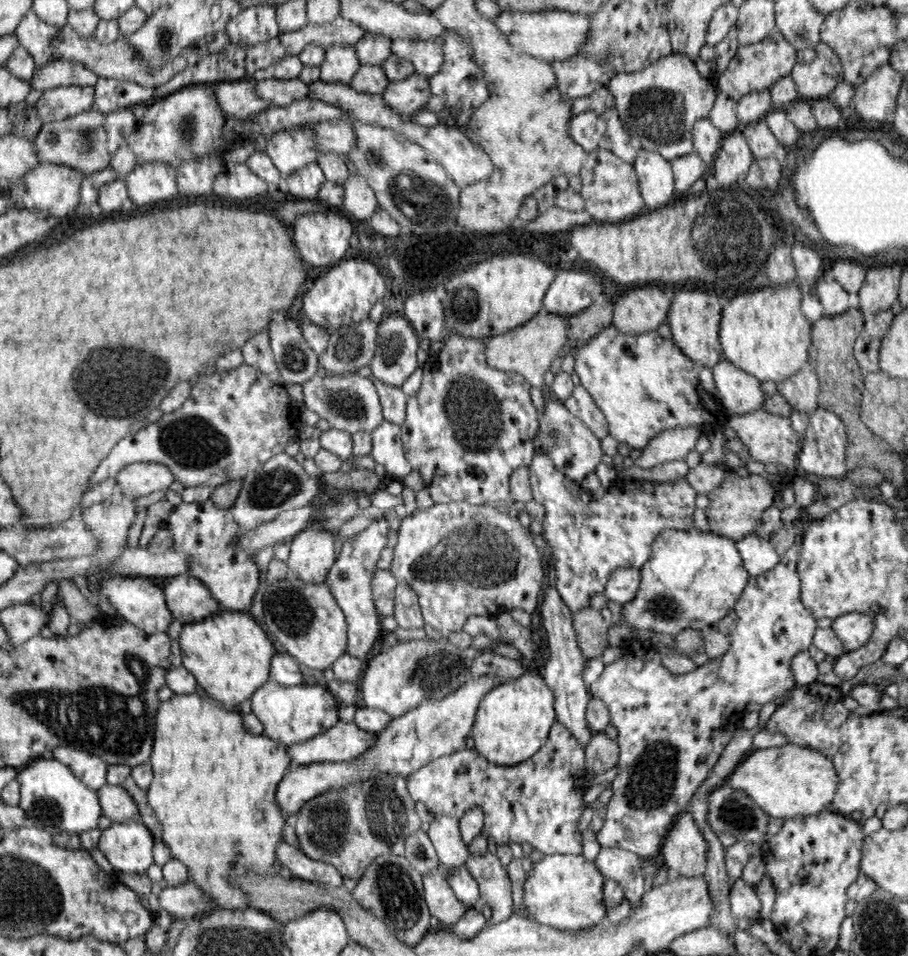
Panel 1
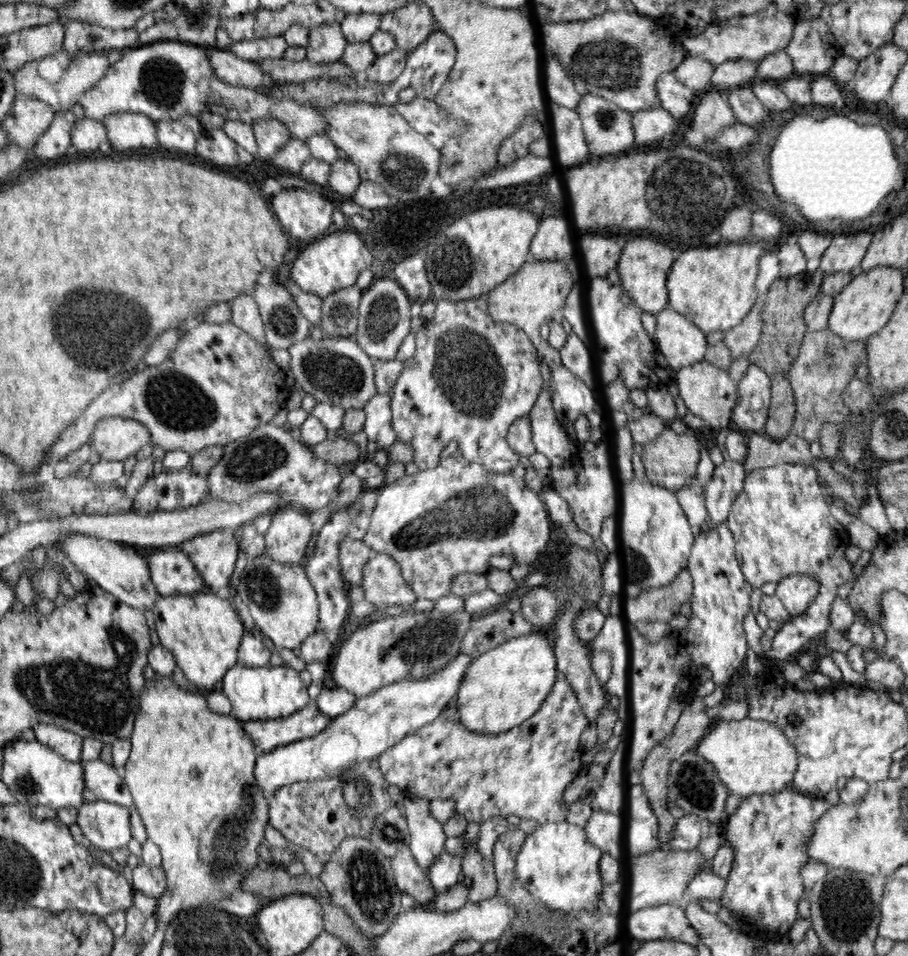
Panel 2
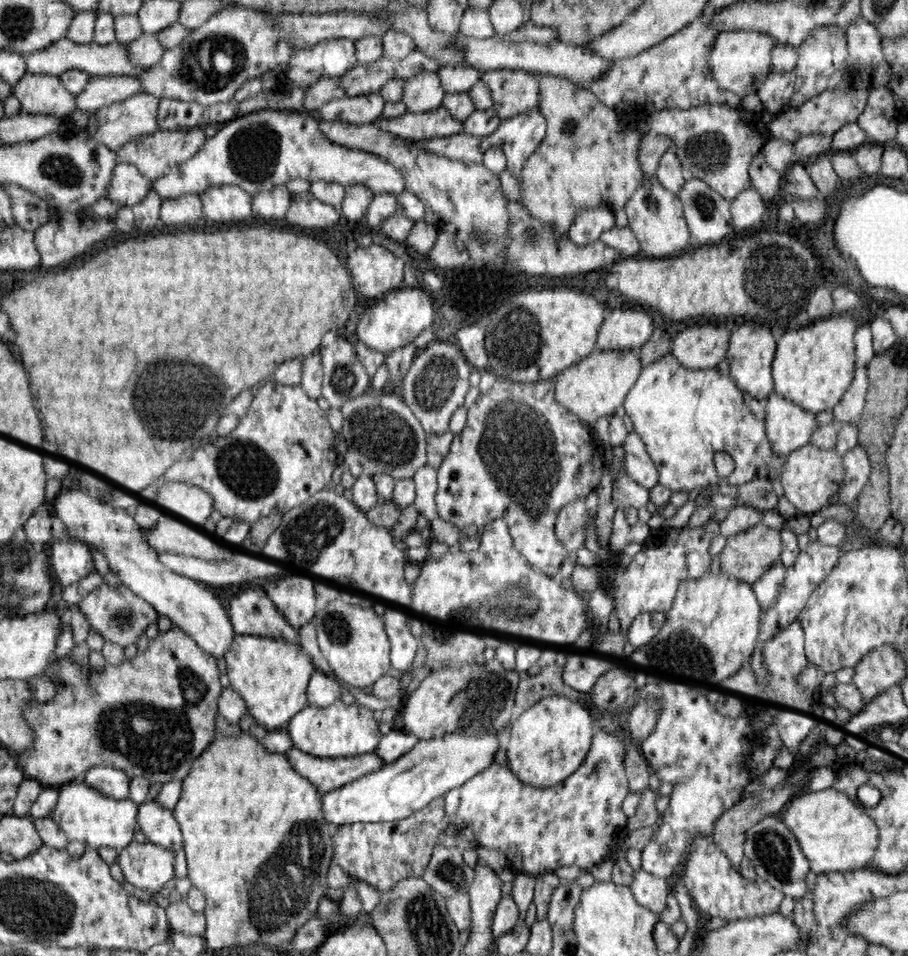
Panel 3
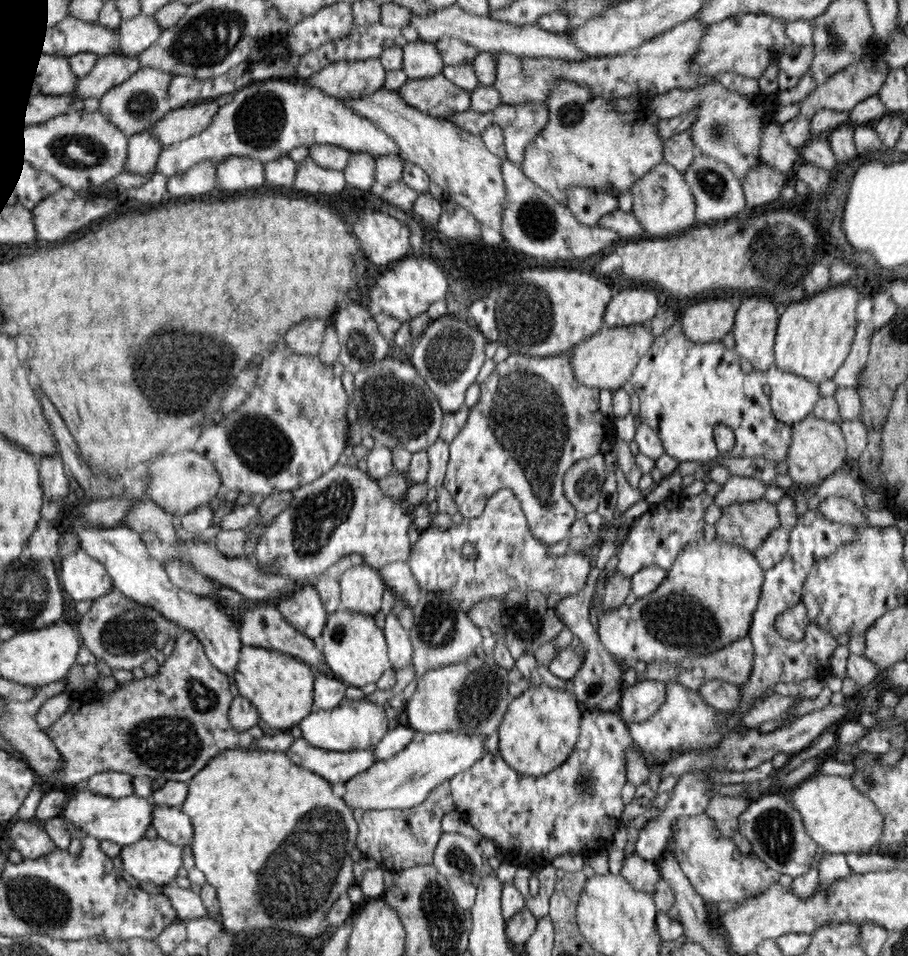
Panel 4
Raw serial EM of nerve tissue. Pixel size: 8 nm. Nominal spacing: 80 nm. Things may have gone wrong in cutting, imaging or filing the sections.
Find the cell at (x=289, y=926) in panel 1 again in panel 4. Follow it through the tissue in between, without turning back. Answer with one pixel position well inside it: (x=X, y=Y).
(x=378, y=935)

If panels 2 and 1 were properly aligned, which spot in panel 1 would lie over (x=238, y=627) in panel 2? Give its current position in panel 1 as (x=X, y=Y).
(x=266, y=649)

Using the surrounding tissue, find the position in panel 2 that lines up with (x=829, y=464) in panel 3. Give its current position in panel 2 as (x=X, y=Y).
(x=729, y=379)

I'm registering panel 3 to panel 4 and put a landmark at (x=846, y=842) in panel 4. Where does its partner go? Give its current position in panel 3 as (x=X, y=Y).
(x=847, y=859)

